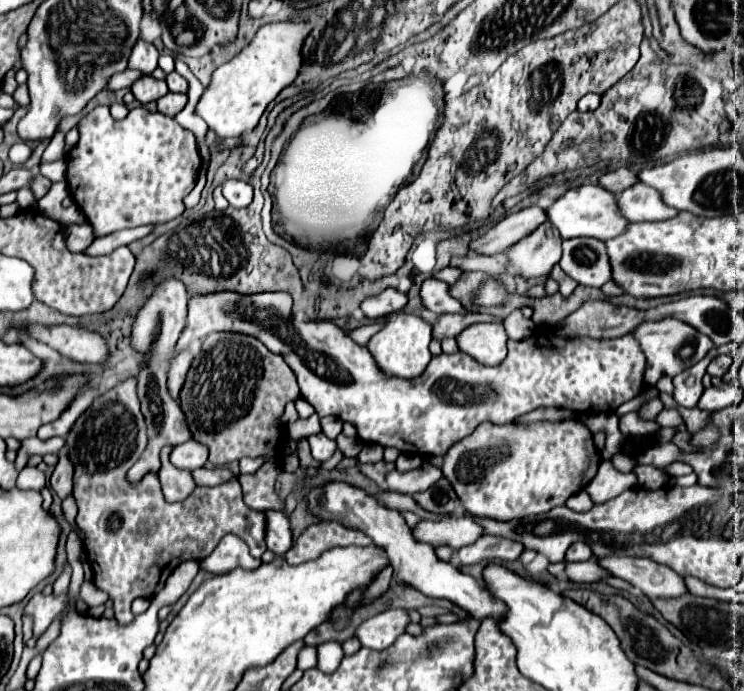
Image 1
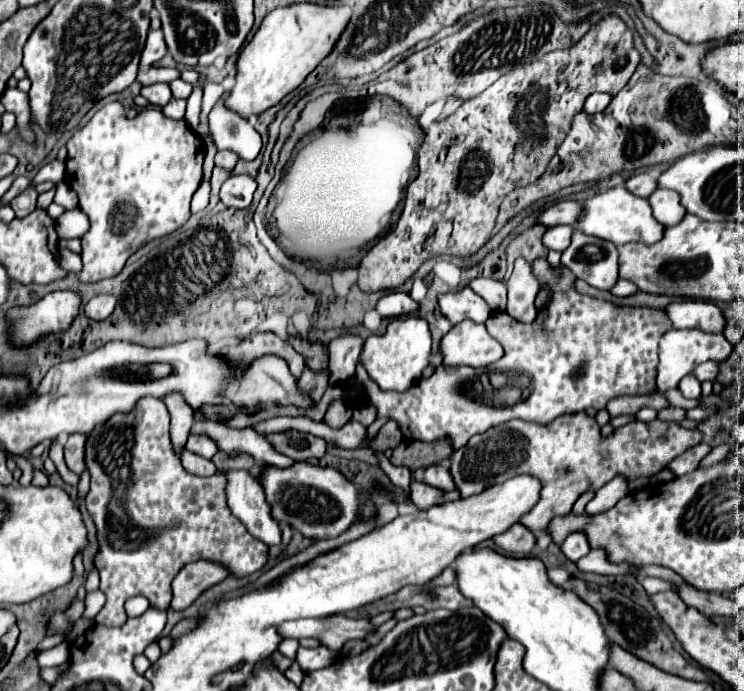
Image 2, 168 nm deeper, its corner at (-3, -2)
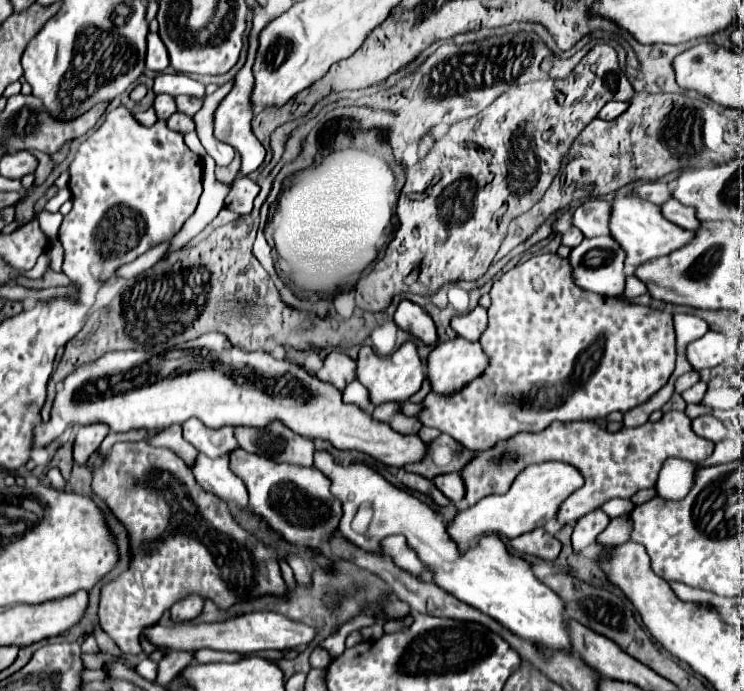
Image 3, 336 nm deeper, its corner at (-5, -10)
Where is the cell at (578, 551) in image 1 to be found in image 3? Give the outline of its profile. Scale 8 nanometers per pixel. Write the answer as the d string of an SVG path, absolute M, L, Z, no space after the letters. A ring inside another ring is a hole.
M594 509L594 511L586 513L584 517L580 517L576 521L576 527L572 533L574 549L582 551L584 547L592 545L596 541L596 537L606 529L608 523L610 523L610 517L602 509Z

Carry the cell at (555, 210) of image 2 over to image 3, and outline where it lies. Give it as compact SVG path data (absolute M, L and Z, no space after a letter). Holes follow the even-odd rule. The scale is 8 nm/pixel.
M590 199L574 211L572 225L576 225L586 237L608 235L610 211L612 211L612 201L606 201L606 199L594 199L592 201Z

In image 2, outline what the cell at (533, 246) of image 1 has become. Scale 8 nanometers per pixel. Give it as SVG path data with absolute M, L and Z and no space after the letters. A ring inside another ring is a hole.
M556 225L546 229L546 233L542 235L542 243L548 251L564 251L570 243L570 235L572 235L572 225Z

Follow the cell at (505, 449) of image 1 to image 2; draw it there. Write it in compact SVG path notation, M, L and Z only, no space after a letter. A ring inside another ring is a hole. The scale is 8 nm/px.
M586 413L560 415L546 425L512 419L486 433L474 435L462 449L454 451L450 457L450 475L464 499L516 475L540 479L540 499L530 513L520 517L520 523L530 531L542 531L548 525L548 519L568 515L584 491L600 489L616 475L624 475L626 479L656 475L674 457L698 445L700 437L702 435L696 429L682 429L678 423L660 423L658 419L652 423L632 421L614 429L608 441L602 439L594 417L588 417Z

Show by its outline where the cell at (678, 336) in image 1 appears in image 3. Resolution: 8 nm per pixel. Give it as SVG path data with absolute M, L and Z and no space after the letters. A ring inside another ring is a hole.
M708 331L704 337L700 337L688 345L686 355L688 355L688 361L692 363L692 367L696 371L700 371L700 369L716 367L716 365L724 363L726 351L728 351L728 347L726 347L724 333Z

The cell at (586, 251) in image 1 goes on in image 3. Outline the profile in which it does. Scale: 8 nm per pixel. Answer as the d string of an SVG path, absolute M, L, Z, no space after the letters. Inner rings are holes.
M610 235L584 239L570 253L570 263L572 263L572 269L574 269L576 283L580 287L584 287L586 291L594 291L594 293L606 295L606 297L614 297L614 295L624 293L624 279L626 279L626 275L624 275L624 259L626 259L626 251Z

